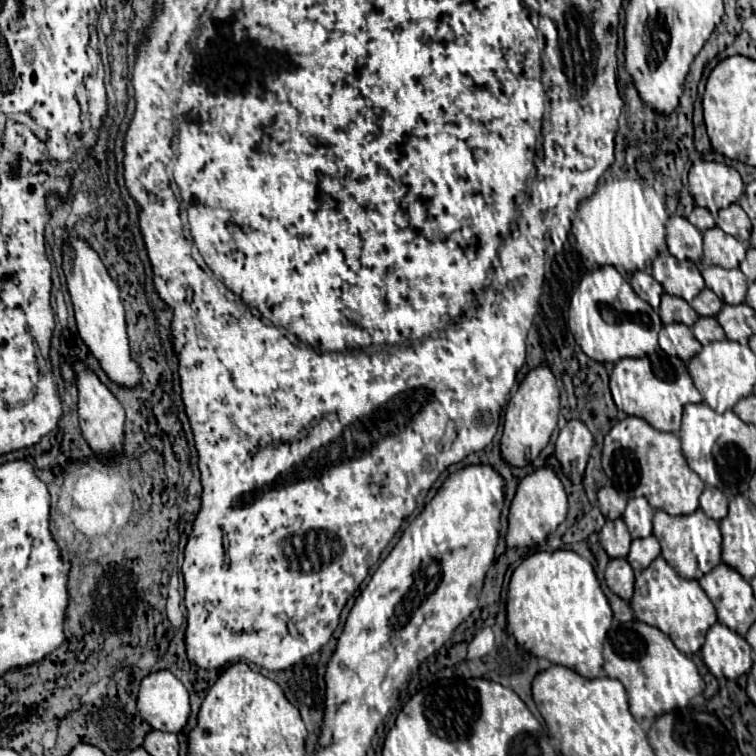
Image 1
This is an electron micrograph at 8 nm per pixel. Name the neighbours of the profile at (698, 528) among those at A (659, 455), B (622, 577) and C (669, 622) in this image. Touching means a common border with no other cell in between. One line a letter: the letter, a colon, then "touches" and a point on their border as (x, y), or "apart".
A: touches (676, 514)
B: apart
C: touches (676, 570)

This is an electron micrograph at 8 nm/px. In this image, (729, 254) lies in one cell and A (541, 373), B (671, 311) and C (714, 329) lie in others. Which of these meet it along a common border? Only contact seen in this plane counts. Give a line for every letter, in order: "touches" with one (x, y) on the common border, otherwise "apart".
A: apart
B: apart
C: apart

